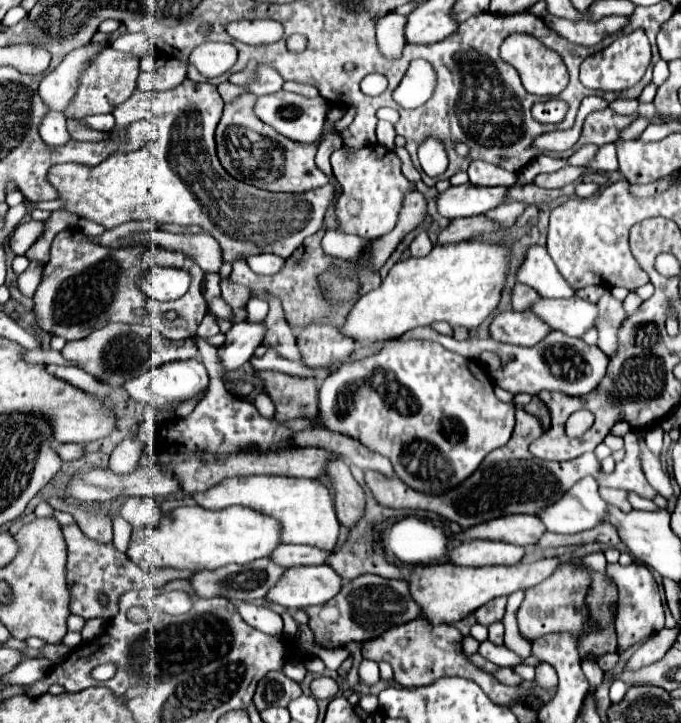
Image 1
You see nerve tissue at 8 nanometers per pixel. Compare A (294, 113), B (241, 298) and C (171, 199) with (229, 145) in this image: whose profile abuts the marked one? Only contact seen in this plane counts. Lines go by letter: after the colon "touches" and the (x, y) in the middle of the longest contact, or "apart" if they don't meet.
A: touches (279, 131)
B: apart
C: touches (248, 182)

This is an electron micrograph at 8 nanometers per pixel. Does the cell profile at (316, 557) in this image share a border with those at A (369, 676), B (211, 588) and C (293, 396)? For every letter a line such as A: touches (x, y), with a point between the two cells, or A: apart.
A: apart
B: touches (275, 564)
C: apart

